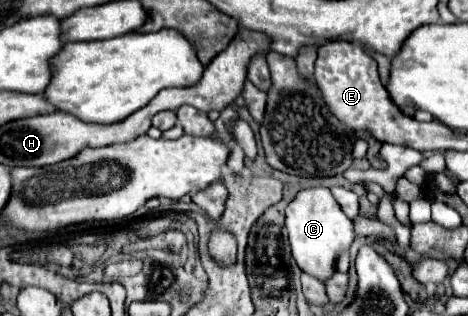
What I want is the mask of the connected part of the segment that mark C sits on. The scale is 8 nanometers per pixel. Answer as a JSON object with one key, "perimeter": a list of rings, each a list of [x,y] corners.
{"perimeter":[[[329,188],[301,190],[285,210],[285,228],[289,232],[289,244],[297,266],[325,282],[335,272],[337,256],[353,242],[353,222],[337,208]]]}

